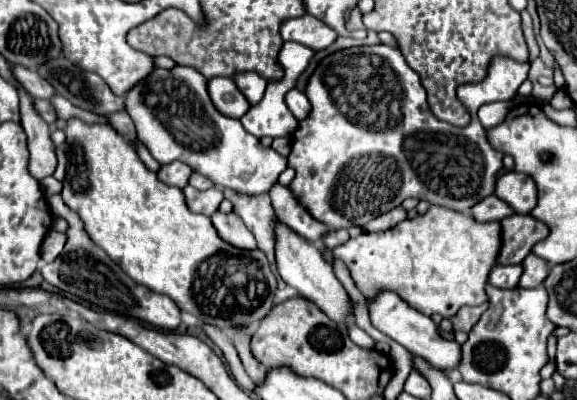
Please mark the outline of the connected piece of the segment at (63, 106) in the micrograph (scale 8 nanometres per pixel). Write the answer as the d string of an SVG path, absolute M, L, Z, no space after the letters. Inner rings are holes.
M56 95L54 99L50 99L52 101L52 105L54 105L54 109L56 109L56 113L58 113L58 119L80 119L80 121L84 121L84 123L90 123L90 125L95 123L100 124L109 124L104 116L94 115L94 113L88 113L88 111L82 111L82 109L78 109L78 107L74 107L70 101L66 101L66 97L62 97L62 95Z

